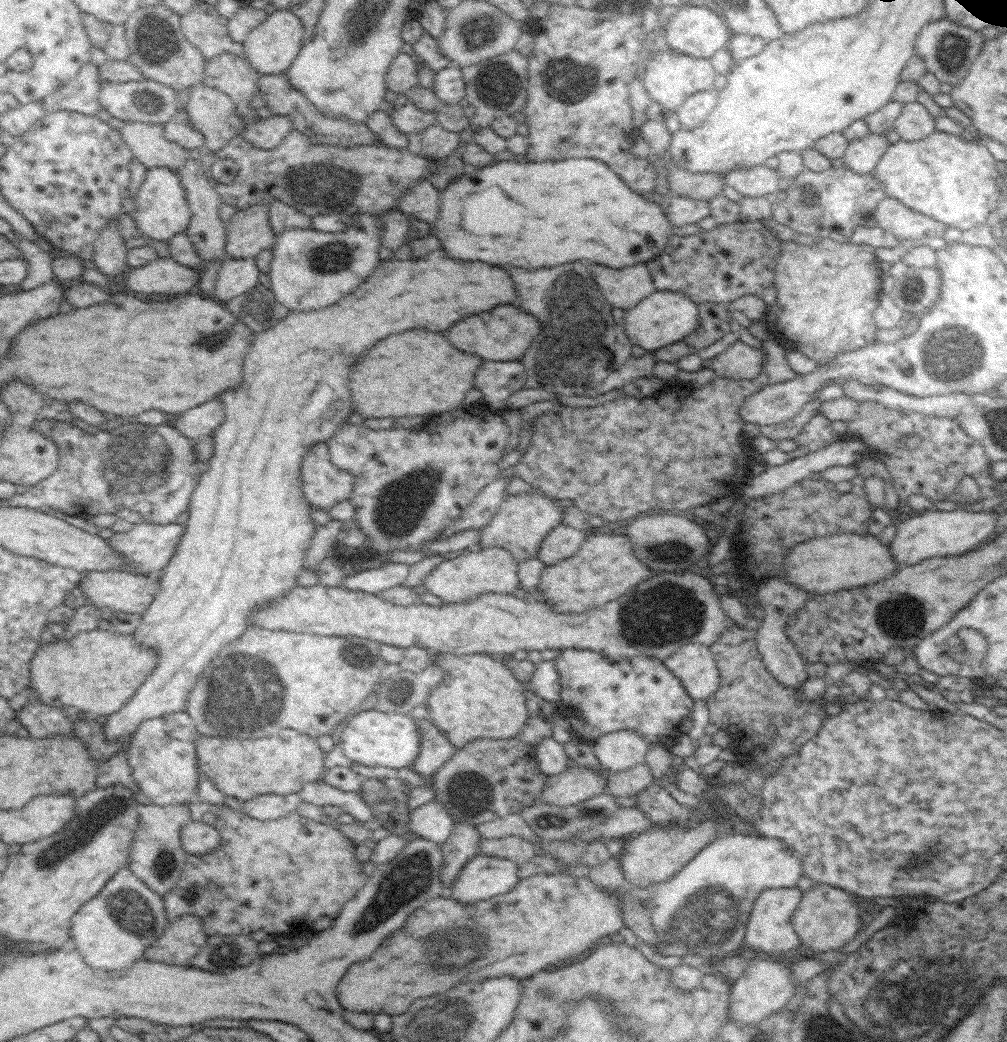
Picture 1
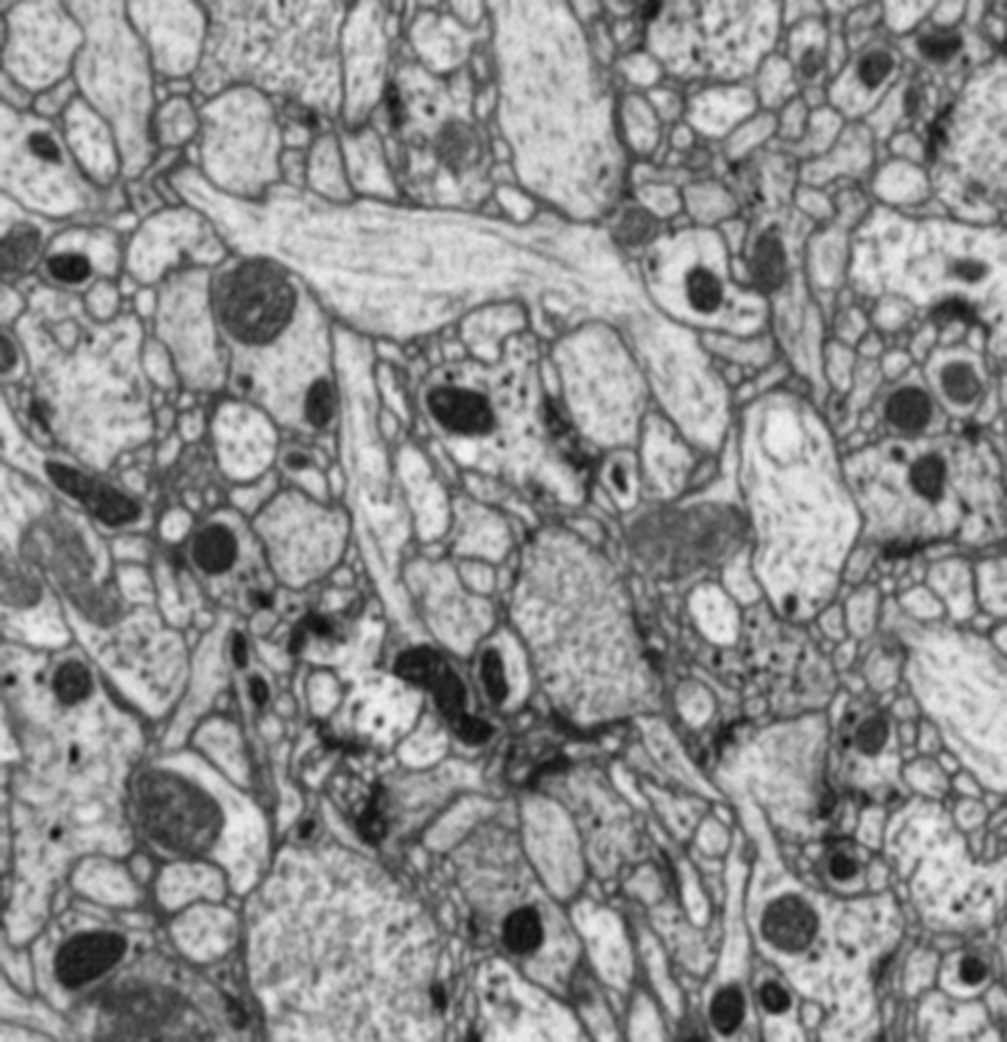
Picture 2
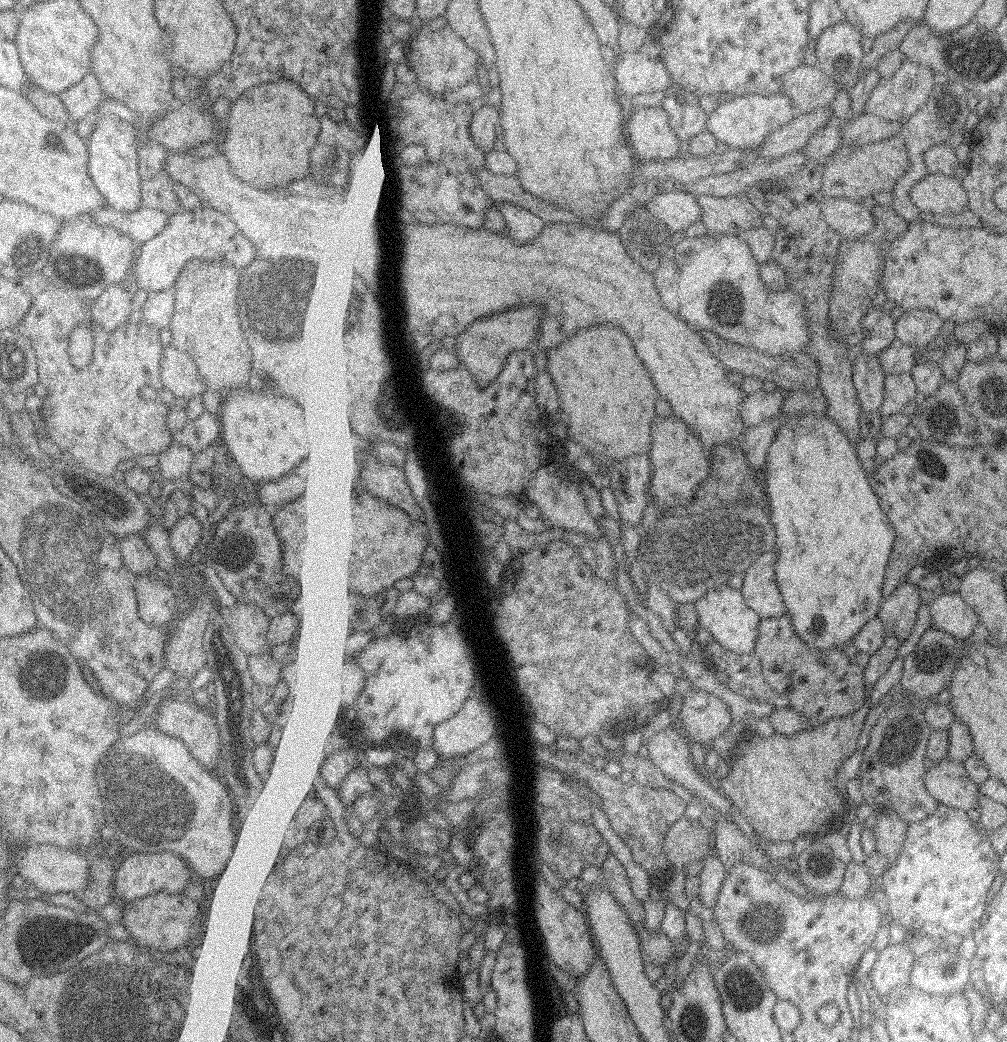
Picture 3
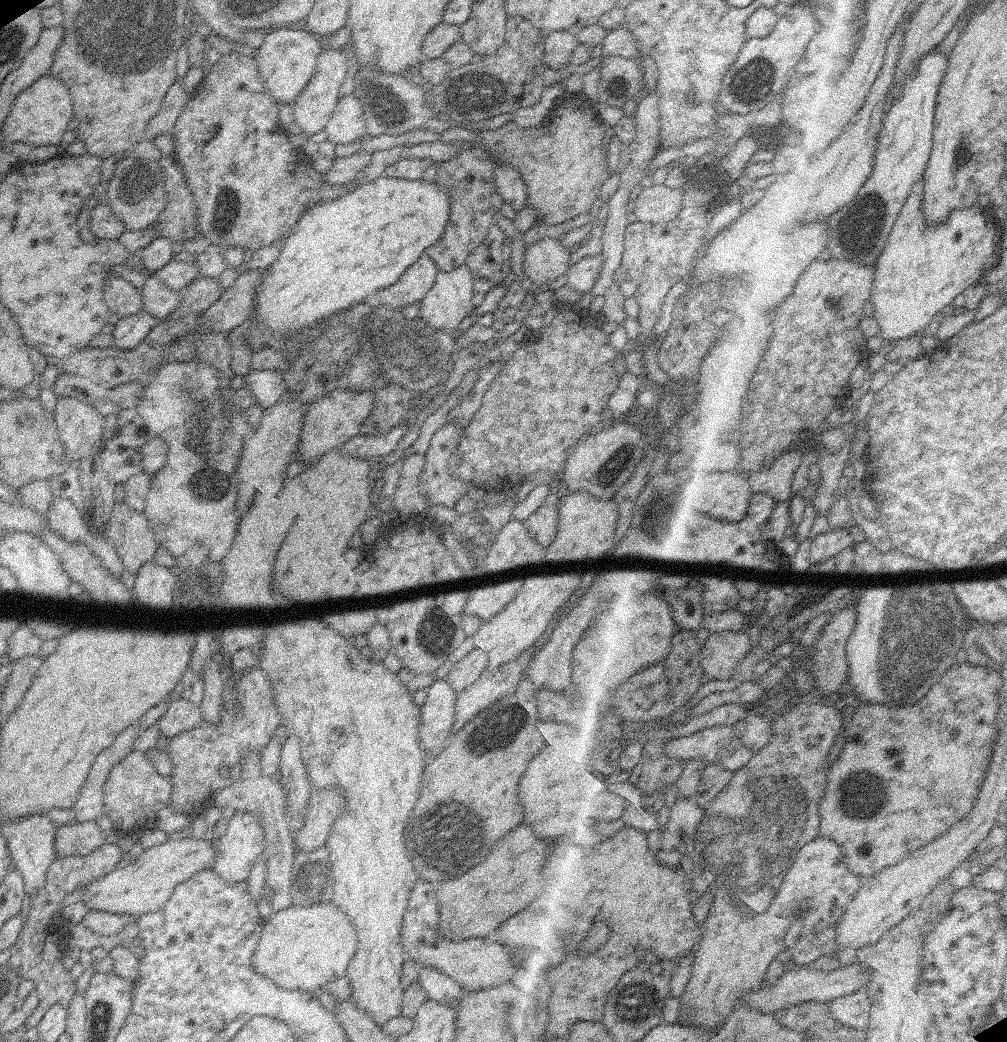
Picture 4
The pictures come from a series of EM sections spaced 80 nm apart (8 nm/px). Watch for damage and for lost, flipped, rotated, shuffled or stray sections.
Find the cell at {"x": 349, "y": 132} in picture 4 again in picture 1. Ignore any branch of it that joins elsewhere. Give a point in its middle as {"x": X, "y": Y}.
{"x": 695, "y": 110}

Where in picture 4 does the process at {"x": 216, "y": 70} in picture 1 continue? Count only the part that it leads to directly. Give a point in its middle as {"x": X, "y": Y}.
{"x": 29, "y": 444}

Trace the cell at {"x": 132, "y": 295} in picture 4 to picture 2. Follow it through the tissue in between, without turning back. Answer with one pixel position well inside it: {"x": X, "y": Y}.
{"x": 890, "y": 312}

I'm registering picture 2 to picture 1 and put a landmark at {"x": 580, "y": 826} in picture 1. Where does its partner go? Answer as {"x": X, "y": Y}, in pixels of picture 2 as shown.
{"x": 243, "y": 673}

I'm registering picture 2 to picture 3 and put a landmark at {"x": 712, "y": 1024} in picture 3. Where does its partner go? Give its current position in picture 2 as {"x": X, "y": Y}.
{"x": 743, "y": 1024}

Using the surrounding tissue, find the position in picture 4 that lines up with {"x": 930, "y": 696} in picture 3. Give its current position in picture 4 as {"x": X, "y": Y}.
{"x": 424, "y": 91}

